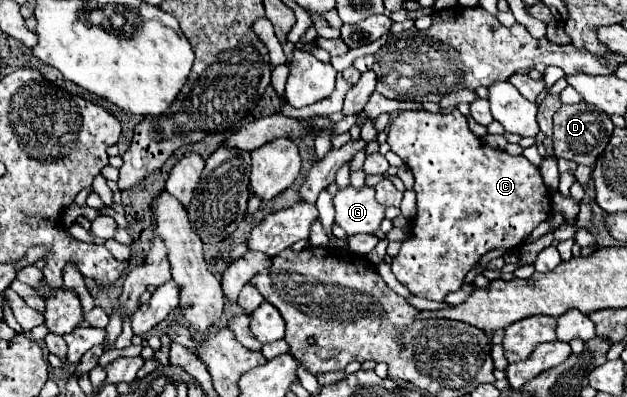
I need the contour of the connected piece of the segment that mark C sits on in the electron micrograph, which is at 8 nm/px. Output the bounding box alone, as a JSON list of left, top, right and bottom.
[388,111,550,301]

